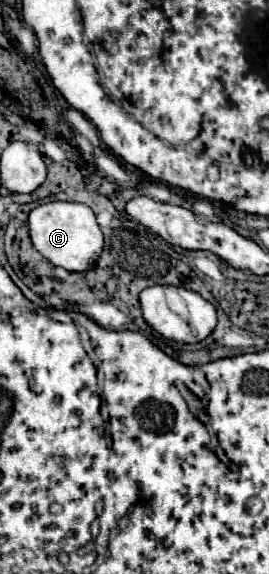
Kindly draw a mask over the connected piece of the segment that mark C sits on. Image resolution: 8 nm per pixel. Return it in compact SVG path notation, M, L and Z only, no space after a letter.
M50 201L34 207L28 215L28 229L34 247L58 267L66 271L86 271L98 261L98 253L102 251L102 231L96 223L92 209L84 203L72 201Z

